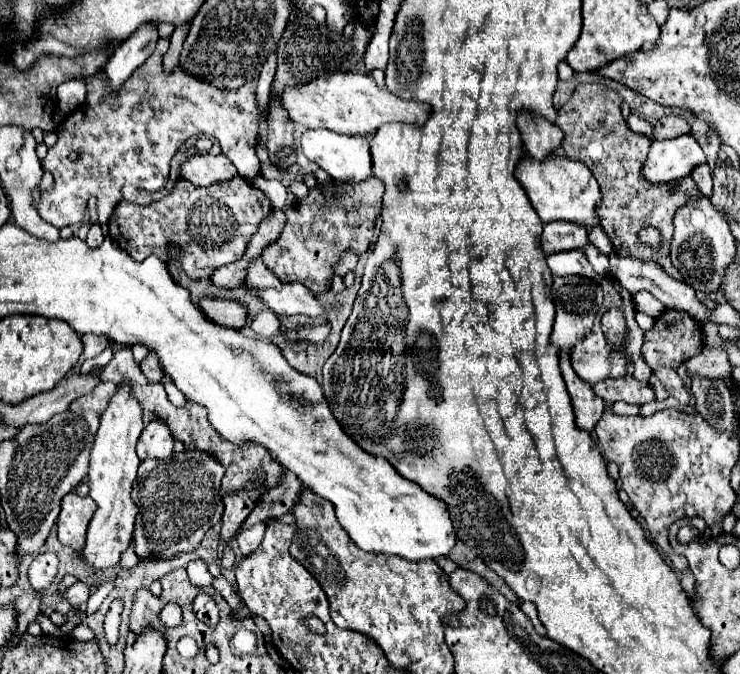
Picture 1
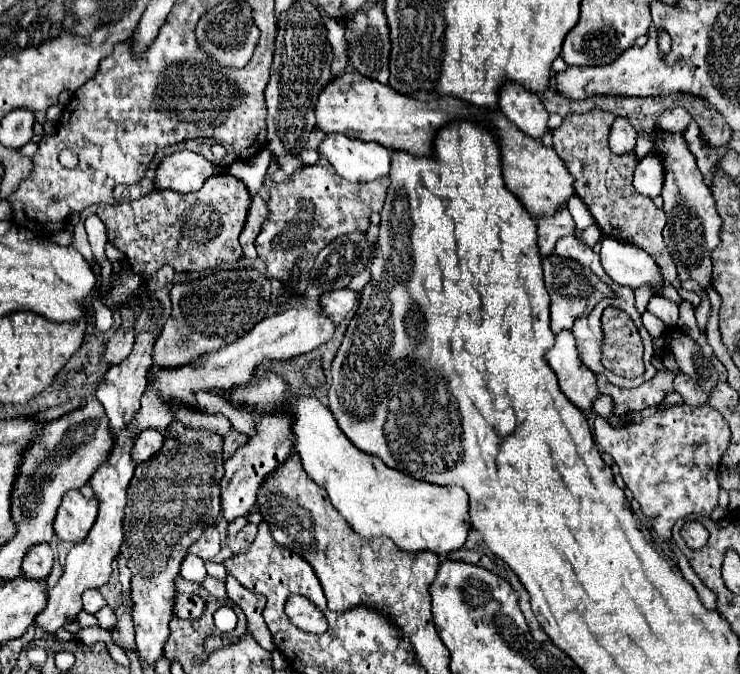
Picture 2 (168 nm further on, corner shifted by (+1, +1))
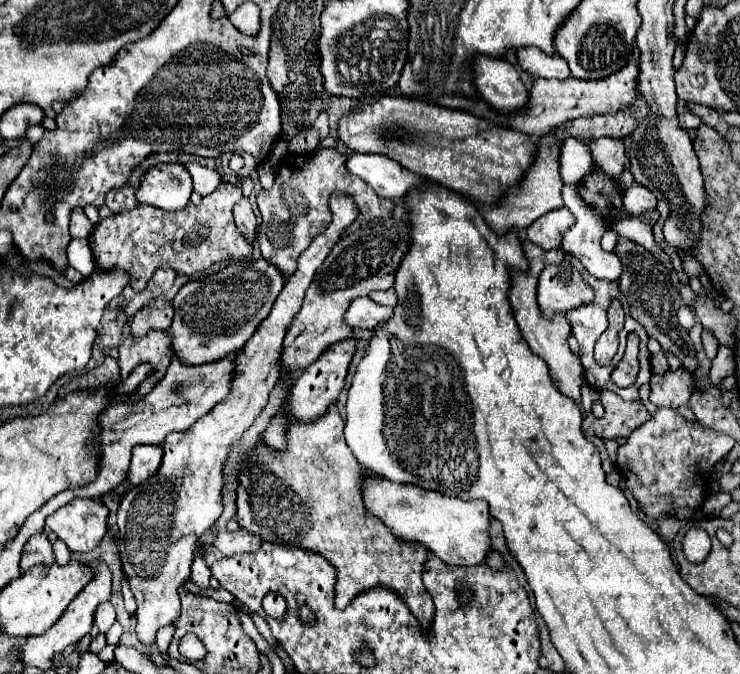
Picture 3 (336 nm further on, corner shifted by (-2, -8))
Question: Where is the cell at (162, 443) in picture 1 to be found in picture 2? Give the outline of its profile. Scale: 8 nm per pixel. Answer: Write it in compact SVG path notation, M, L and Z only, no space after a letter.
M145 430L135 438L135 446L131 450L131 458L141 464L145 460L149 460L163 444L163 434L157 430Z

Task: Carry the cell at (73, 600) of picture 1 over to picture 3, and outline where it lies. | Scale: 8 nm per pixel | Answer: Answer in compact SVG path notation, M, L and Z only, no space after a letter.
M108 601L100 603L100 605L98 605L98 609L96 609L96 615L94 615L94 623L98 625L98 629L100 629L102 633L106 633L106 631L112 627L112 623L114 623L114 621L116 621L114 607L112 607Z

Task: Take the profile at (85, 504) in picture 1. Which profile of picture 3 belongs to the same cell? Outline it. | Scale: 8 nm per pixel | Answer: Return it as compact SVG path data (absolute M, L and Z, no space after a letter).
M72 499L46 519L50 531L66 543L70 551L92 551L106 535L108 509L94 499Z

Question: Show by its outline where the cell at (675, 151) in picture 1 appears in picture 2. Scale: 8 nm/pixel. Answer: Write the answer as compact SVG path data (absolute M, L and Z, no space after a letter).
M645 156L637 168L635 168L635 178L633 178L633 186L639 194L655 198L661 194L661 160L657 160L657 156Z

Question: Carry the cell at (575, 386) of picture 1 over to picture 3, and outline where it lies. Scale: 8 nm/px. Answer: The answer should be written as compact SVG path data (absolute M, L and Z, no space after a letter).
M524 241L524 253L528 255L530 261L530 271L528 273L512 273L512 289L510 289L510 303L514 307L514 315L516 321L520 325L520 331L524 335L524 339L528 341L530 349L534 355L542 357L548 363L550 369L550 377L559 390L573 400L579 400L581 397L580 389L585 382L584 370L580 357L576 353L570 351L568 347L568 335L570 335L570 325L562 315L556 315L552 321L546 321L540 313L540 307L536 303L536 285L538 285L538 275L546 265L552 265L556 261L564 259L564 253L560 253L560 249L552 249L552 251L544 251L538 245L532 245L530 241Z

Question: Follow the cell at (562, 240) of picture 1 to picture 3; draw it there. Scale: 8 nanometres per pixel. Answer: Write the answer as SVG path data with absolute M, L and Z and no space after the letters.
M554 209L540 219L536 219L528 229L526 229L526 239L540 245L542 249L558 249L564 233L568 227L574 225L574 215L566 209Z

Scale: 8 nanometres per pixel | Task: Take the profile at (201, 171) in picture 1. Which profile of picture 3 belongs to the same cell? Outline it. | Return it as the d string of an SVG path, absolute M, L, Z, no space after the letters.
M162 163L148 169L136 191L138 203L166 211L184 209L190 203L192 177L182 163Z

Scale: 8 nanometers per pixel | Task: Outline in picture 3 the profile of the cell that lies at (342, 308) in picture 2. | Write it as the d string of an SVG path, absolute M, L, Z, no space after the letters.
M358 297L348 307L346 325L354 329L374 329L378 323L386 321L390 315L392 315L390 307L376 305L370 297Z

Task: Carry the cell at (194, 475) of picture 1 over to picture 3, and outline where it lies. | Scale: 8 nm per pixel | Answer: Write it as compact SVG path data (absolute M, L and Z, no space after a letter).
M334 193L332 223L320 233L310 247L298 257L298 267L286 285L282 287L270 315L260 323L258 331L236 355L236 369L230 395L218 403L208 415L198 419L190 429L170 433L164 443L164 459L156 475L148 481L132 487L118 509L118 547L122 555L122 567L130 581L130 591L136 599L136 637L144 647L156 643L160 627L172 625L180 617L178 587L190 577L190 565L196 555L198 541L222 513L222 489L224 489L224 461L230 447L242 437L242 433L256 421L268 403L268 393L280 377L280 349L286 335L286 327L300 311L304 291L312 283L316 269L328 257L330 249L342 237L344 229L356 219L356 205L350 197Z

